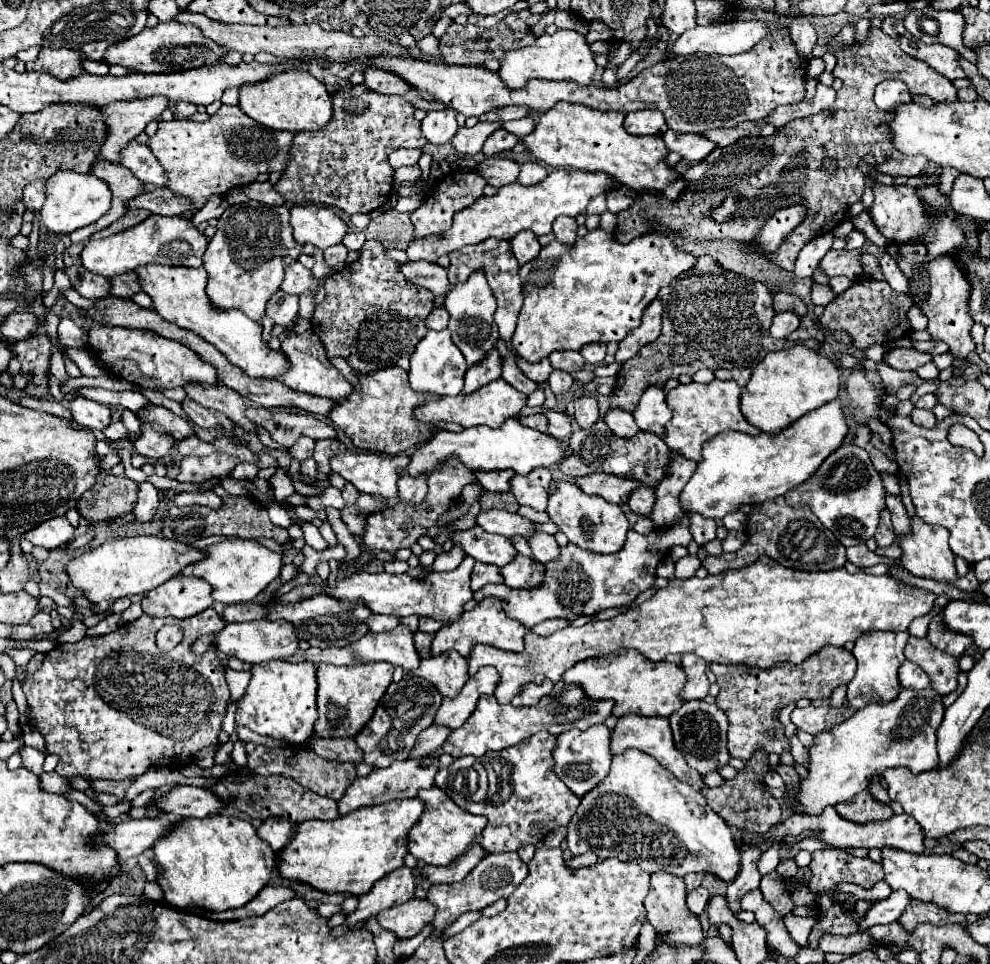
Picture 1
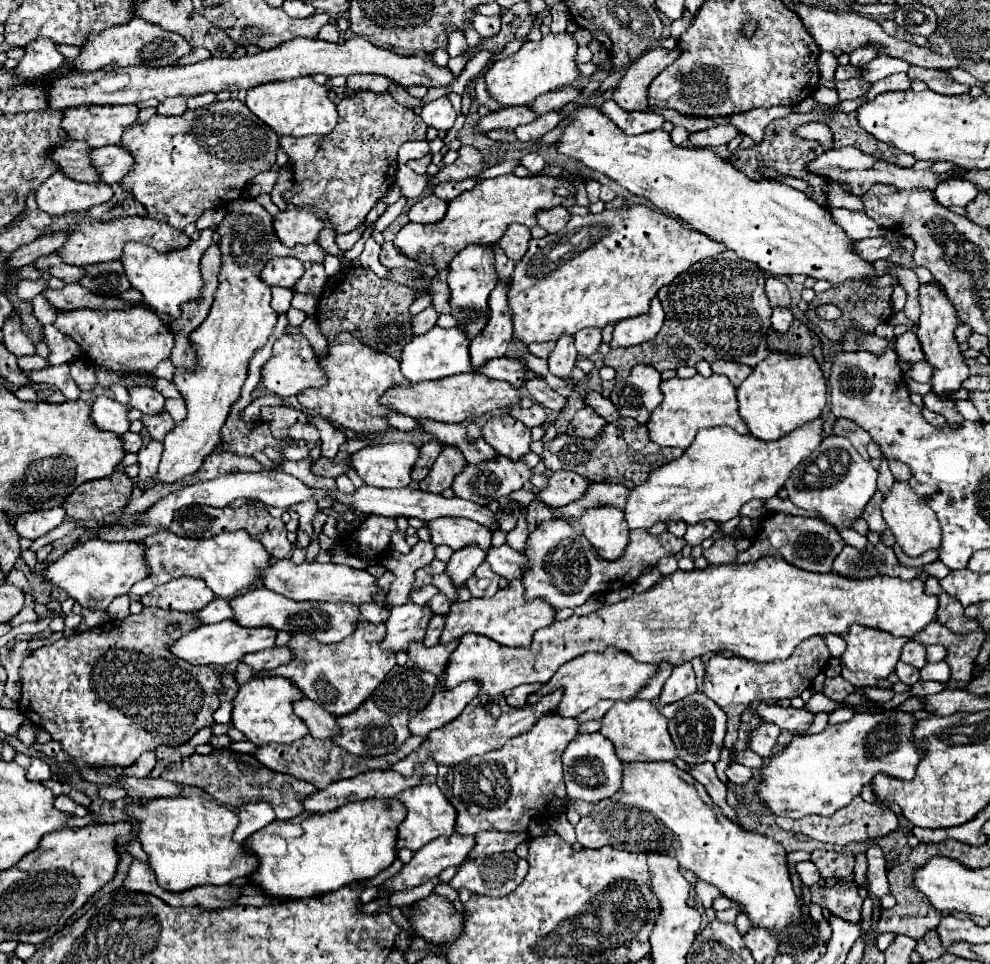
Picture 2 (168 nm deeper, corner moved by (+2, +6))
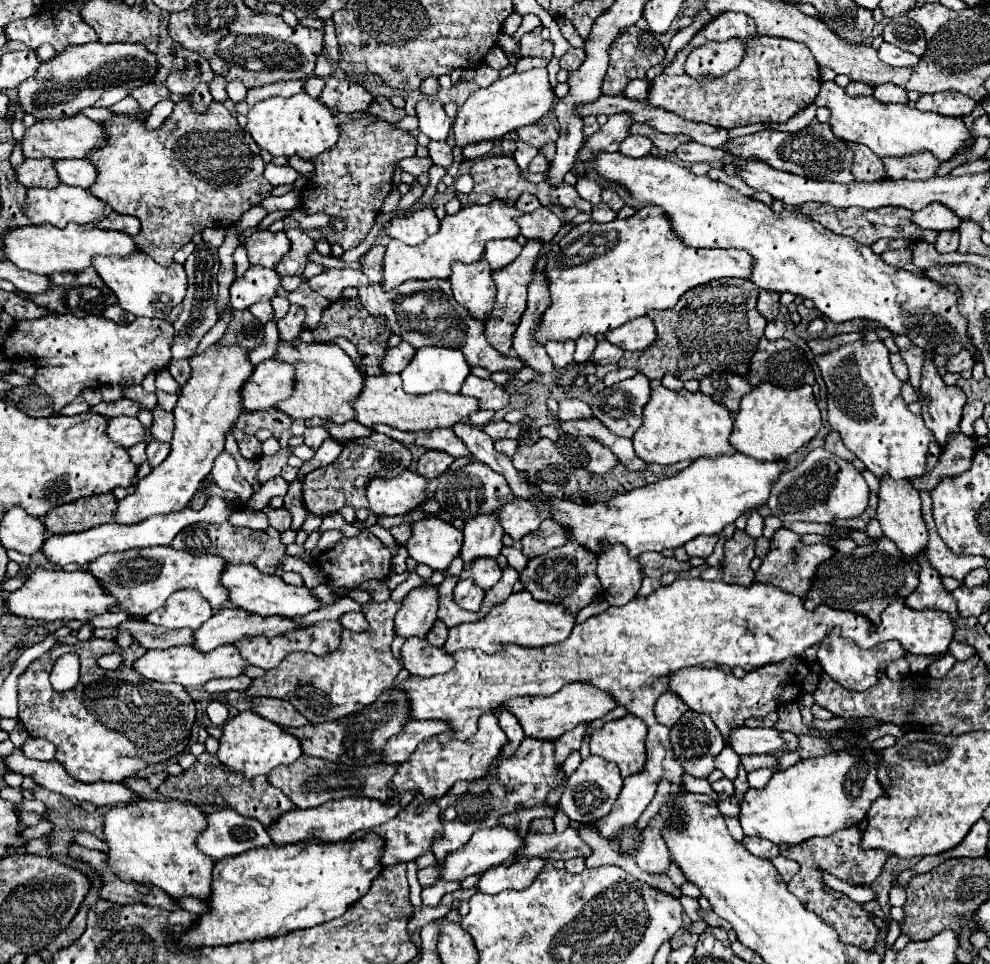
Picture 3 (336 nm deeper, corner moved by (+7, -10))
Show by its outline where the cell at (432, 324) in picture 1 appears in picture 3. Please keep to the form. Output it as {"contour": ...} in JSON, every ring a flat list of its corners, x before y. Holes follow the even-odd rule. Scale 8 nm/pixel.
{"contour":[[401,342,399,346,387,350,387,354,381,360,381,372,383,374,399,374,405,370,405,366,411,362,415,354,415,348,407,342]]}

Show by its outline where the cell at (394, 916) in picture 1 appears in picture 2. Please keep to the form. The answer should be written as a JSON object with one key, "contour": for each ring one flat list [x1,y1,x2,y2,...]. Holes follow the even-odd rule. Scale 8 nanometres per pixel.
{"contour":[[430,894,410,908,410,926,418,936,432,944,452,944,462,934,462,914,456,914,452,902,444,896]]}

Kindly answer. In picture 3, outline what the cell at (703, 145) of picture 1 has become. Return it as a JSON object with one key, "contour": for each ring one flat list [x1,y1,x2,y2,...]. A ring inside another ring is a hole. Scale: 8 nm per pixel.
{"contour":[[813,124,799,132,773,132,773,130,761,130,749,136,735,138,733,142,725,142,723,148,733,152,741,158,759,158,767,162,769,166,799,174,813,180,827,180,827,182,851,182,853,180,853,152,849,150,847,142,835,138,829,124]]}

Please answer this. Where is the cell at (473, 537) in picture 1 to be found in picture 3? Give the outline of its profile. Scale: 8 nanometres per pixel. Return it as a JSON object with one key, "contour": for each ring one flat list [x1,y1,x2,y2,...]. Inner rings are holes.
{"contour":[[423,518,411,524,411,536,403,546,415,562,445,572,459,554,461,544,463,536,455,526,439,518]]}

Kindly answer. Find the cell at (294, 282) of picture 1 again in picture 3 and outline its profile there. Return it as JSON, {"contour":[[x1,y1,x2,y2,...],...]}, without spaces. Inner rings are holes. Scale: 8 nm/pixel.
{"contour":[[251,266,243,276,239,276,229,292,231,292,231,306,237,310,247,310,251,304,261,300,271,300,279,294,281,276,263,266]]}

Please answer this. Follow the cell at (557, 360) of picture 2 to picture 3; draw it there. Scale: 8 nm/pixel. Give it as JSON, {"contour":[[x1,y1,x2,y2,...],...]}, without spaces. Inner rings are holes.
{"contour":[[549,340,545,344,545,350,547,354,551,356,553,364,555,364,555,370,561,372,569,366,569,362,573,362,573,352,575,352,575,342,573,340,567,340,567,342,555,342,555,340]]}

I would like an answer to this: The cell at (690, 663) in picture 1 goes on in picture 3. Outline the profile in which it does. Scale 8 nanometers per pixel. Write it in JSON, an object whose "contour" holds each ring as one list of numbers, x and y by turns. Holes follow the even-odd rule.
{"contour":[[665,692,663,696,659,696,659,700,655,704,657,722,663,726,669,726,669,728,673,728,679,722,683,712,687,712,687,706,671,692]]}

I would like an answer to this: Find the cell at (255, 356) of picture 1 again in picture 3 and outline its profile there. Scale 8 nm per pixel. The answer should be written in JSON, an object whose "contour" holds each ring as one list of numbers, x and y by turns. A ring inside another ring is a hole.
{"contour":[[135,250,131,256,119,256,119,258,107,258,107,256,95,256,93,268,99,274,99,278,113,290,117,296,117,302,135,316,145,318,165,318,169,312,183,302,185,288,187,288,187,274,181,264,161,266,153,262,151,256,145,252]]}

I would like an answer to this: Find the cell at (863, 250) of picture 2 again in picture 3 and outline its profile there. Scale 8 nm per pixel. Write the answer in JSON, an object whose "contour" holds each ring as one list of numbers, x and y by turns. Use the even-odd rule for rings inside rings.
{"contour":[[905,248,905,250,891,250,891,252,885,252,881,254,883,260,895,268,905,268,911,264,913,260,913,254,911,254,911,248]]}

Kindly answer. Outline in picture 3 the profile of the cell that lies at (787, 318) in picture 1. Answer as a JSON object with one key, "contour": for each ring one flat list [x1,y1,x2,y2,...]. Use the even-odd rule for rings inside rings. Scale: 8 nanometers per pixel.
{"contour":[[779,320,769,322,767,328,765,328,765,338,767,340,779,340,779,338,783,338,783,334,785,334,785,324,779,322]]}

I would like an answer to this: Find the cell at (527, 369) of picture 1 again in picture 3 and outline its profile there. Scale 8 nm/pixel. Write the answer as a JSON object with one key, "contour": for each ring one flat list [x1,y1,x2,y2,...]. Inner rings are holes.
{"contour":[[473,374,467,376,461,388,463,396,475,396,479,400,481,410,501,410,509,404,509,394,503,386,495,384,493,380,483,380]]}

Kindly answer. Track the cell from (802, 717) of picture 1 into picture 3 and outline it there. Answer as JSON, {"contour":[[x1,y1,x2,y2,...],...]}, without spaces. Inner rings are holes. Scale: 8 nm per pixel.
{"contour":[[735,728,731,730,729,746,739,754,769,754,785,746,779,738,779,730,775,728]]}

